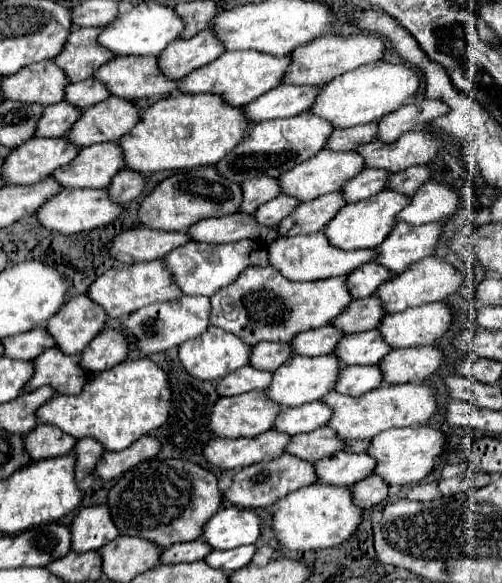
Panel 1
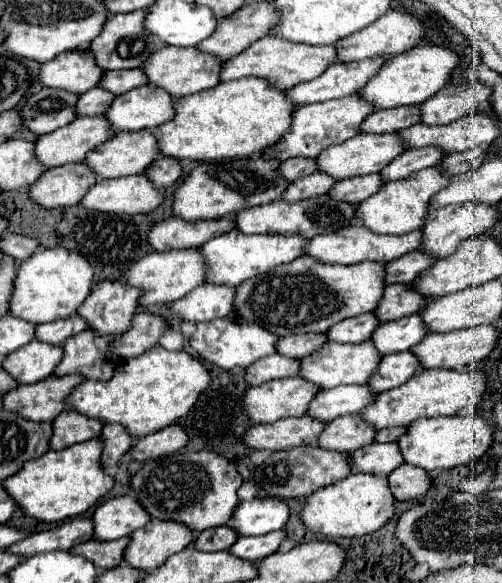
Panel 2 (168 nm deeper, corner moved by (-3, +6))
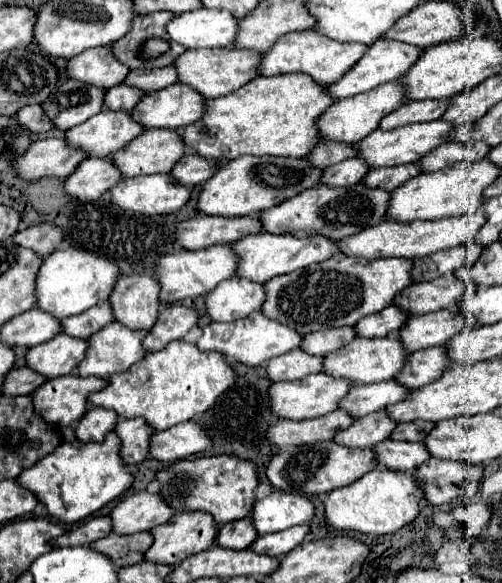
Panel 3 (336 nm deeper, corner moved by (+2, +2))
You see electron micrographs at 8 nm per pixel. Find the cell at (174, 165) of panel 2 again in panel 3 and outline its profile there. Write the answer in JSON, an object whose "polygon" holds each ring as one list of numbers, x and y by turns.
{"polygon":[[186,153,170,171,170,177,174,177,178,183,192,187,202,185,210,175,214,175,214,163,208,163,202,157,196,157,192,153]]}

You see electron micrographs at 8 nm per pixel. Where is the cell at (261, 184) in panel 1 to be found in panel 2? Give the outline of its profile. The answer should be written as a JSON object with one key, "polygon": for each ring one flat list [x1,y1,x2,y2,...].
{"polygon":[[291,157,291,159,287,159,287,161,281,163,279,171,289,181,295,181,295,179,301,179,305,175,315,173,317,171,315,167,317,167,317,159,315,157]]}

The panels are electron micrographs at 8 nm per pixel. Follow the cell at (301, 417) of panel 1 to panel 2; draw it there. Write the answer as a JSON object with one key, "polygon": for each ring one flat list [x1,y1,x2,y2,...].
{"polygon":[[339,385,319,393,311,401,307,415,321,421,333,421,341,415,361,413,365,407,375,403,375,397,377,393,369,385]]}

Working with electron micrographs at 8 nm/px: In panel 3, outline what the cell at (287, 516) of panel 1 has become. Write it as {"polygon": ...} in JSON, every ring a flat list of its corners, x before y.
{"polygon":[[376,467,358,481,334,489,324,499,324,521,326,527,336,531,354,531,366,535,386,535,412,523,420,511,420,489,412,475]]}

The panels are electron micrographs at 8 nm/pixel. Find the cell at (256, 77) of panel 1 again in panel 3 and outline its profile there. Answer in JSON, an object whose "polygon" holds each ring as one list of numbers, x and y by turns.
{"polygon":[[294,31,282,35,258,63,258,75,282,75,282,73,304,73,310,75,318,85,330,85,338,81,366,51,366,45,360,43,338,43,314,31]]}

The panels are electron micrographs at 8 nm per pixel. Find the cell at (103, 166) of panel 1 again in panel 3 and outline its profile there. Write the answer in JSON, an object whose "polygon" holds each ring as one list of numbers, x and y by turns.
{"polygon":[[146,129,134,141,112,153,122,177,170,173,174,163,184,155,184,143,178,131]]}

